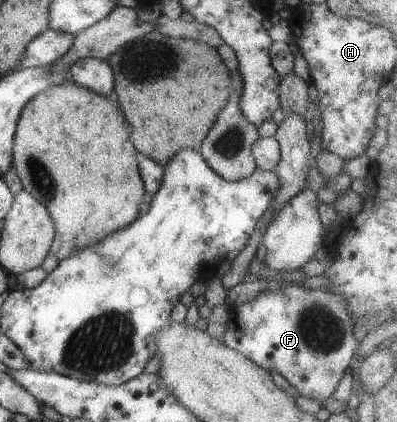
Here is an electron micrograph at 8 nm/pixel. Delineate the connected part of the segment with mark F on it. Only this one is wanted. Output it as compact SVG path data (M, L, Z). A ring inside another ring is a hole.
M296 283L280 285L282 287L278 287L276 291L262 291L242 306L232 305L233 314L226 322L226 333L222 342L269 373L280 373L286 379L288 388L298 395L312 399L328 399L344 377L344 371L352 363L353 354L360 344L353 334L355 331L348 303L344 301L344 297L322 288L312 290Z

